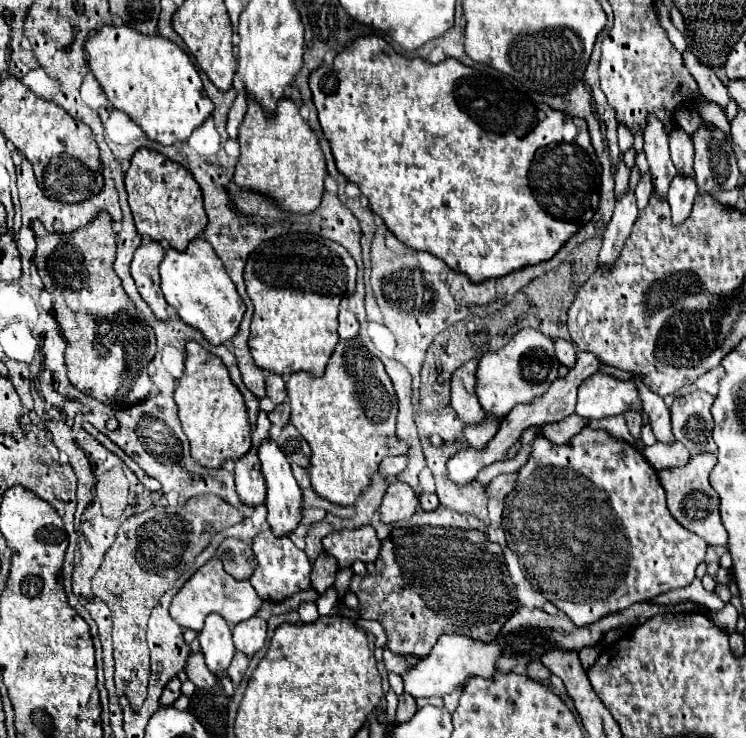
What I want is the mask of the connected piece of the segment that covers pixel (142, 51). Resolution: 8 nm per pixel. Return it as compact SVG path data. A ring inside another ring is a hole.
M106 25L86 41L88 65L110 103L124 111L144 133L162 143L184 143L214 111L214 103L204 95L200 73L190 57L172 41L160 35L140 35L122 25Z

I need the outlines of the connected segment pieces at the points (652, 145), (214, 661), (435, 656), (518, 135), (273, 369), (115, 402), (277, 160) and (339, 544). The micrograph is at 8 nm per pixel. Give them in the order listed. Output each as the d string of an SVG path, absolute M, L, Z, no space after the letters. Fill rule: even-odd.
M648 115L648 127L644 129L644 151L654 177L654 189L660 195L666 195L668 185L678 171L670 159L668 131L664 131L664 123L660 123L656 115Z
M212 613L206 617L204 629L198 635L202 653L206 657L206 665L214 675L222 675L232 657L234 657L234 645L232 645L232 631L228 627L228 623Z
M440 635L436 645L432 647L430 655L420 661L420 665L412 667L404 679L404 691L410 693L414 699L418 697L444 697L452 693L460 683L470 677L492 677L496 673L496 659L500 657L500 645L496 643L482 643L464 635Z
M366 35L354 39L344 51L340 51L332 65L322 63L310 75L312 99L318 109L318 119L324 135L330 141L332 155L336 159L338 171L352 183L358 185L362 195L368 199L370 209L380 215L386 227L410 249L428 251L434 257L442 259L450 269L468 275L472 281L486 281L494 277L508 275L512 271L524 269L528 265L538 265L542 261L552 259L566 241L578 233L582 225L586 225L594 213L598 211L600 201L600 171L602 165L594 153L590 143L588 125L584 119L572 117L568 113L556 111L546 103L530 101L518 89L510 85L510 79L496 71L476 71L472 67L462 65L456 59L446 59L438 65L428 63L426 59L406 59L398 55L392 45L388 45L382 37Z
M290 233L278 239L264 241L250 253L244 269L246 291L254 303L254 319L250 325L250 353L256 365L268 373L290 377L292 373L306 371L316 377L324 375L328 359L338 343L338 305L342 297L356 291L356 263L348 251L312 233Z
M102 211L88 227L78 229L68 235L48 233L40 221L32 221L32 229L36 233L36 265L38 273L44 281L44 289L54 297L54 313L60 325L60 331L68 343L66 347L66 367L70 383L82 391L98 399L100 403L112 409L126 409L134 403L146 399L152 391L152 381L148 377L148 363L156 353L154 331L142 321L142 315L128 299L126 291L120 285L120 279L114 275L114 259L116 259L116 233L112 231L112 219L106 211Z
M280 99L276 115L264 115L262 107L248 101L248 111L240 125L240 159L236 165L234 181L240 187L262 191L278 201L290 213L314 211L324 193L326 161L318 137L302 119L300 109L290 99Z
M372 525L360 529L332 531L322 539L322 545L328 555L336 557L338 567L352 567L356 559L364 563L376 561L380 551L380 539L376 537Z

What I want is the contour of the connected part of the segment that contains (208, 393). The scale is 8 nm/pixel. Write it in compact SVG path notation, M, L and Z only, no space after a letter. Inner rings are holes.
M196 341L186 343L186 367L184 375L178 379L174 399L178 405L182 429L192 447L192 457L200 465L208 469L218 469L226 459L236 461L248 453L252 445L252 429L246 415L244 397L232 383L224 363Z

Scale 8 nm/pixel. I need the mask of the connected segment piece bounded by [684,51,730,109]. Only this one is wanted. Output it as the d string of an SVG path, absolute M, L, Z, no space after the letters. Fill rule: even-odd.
M686 51L686 53L684 53L684 65L688 67L690 75L696 79L698 89L700 89L700 93L704 95L704 99L708 99L708 101L720 105L722 109L726 109L726 105L728 105L728 101L730 101L728 89L726 89L726 85L716 77L716 73L714 73L710 67L702 65L702 63L692 55L692 51Z

